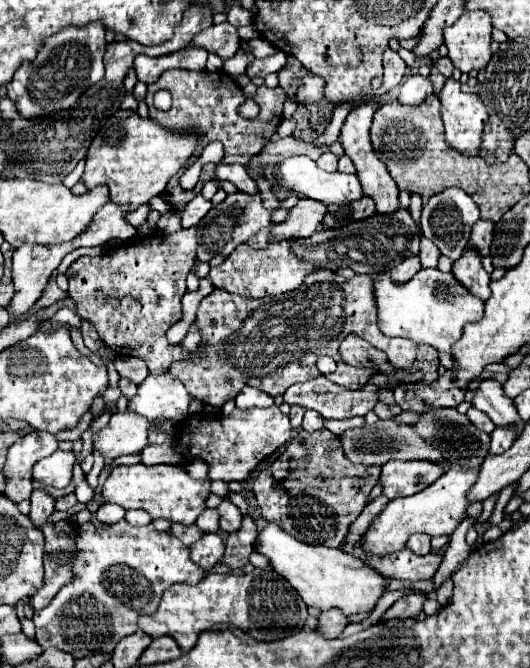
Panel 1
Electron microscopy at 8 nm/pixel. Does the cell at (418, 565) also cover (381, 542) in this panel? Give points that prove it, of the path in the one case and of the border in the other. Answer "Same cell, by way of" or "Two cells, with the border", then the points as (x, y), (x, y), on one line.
Two cells, with the border (361, 540), (363, 548), (369, 554), (379, 556), (398, 552), (406, 545)

